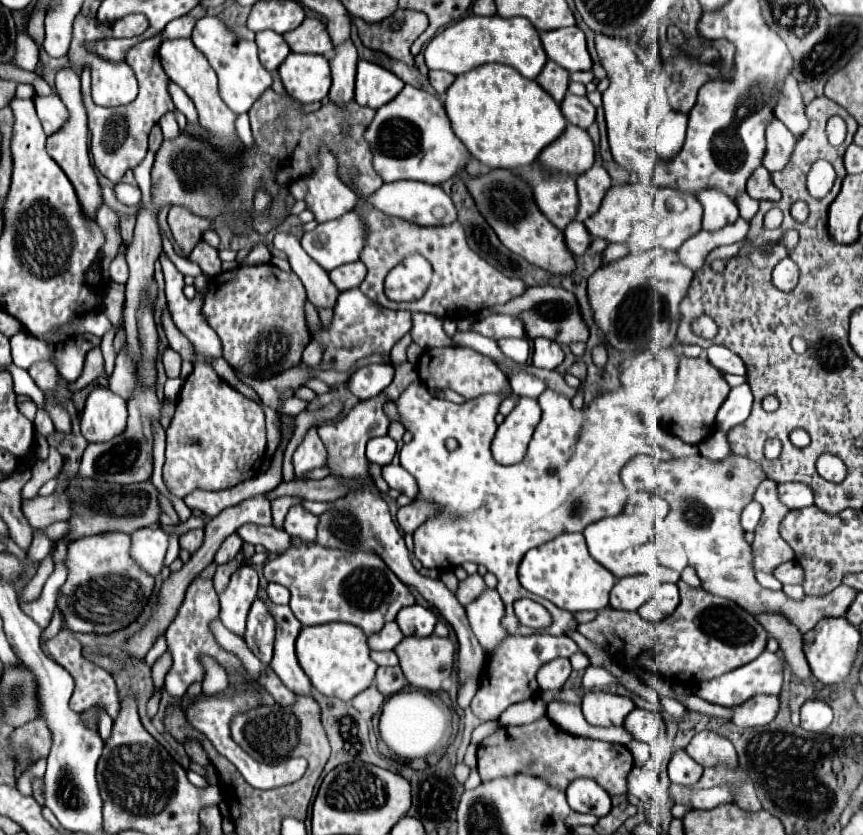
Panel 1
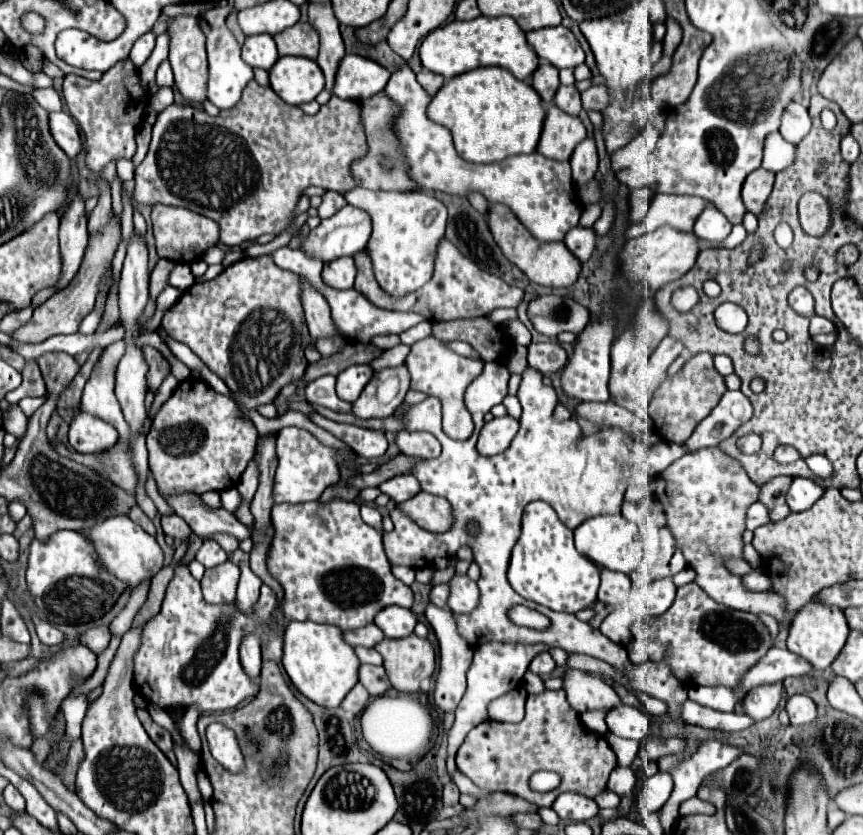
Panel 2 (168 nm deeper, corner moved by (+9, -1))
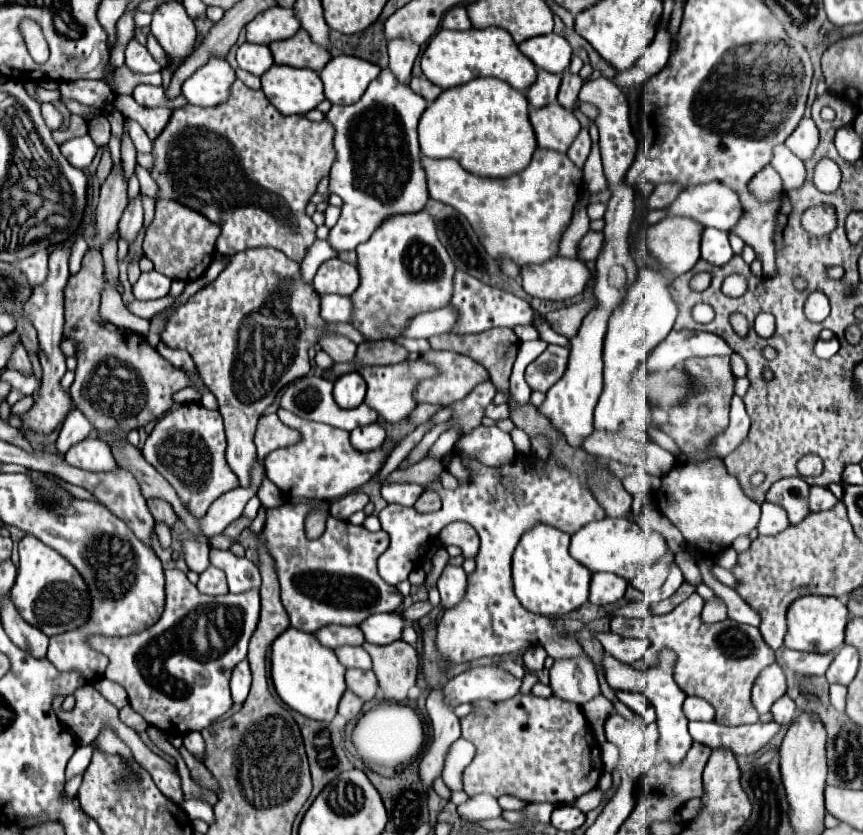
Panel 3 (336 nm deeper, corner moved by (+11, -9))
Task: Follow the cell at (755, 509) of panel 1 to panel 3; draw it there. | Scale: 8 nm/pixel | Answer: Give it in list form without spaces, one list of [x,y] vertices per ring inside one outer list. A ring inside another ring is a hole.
[[[764,501],[762,503],[762,517],[756,527],[758,535],[774,535],[780,529],[784,529],[786,525],[790,525],[790,523],[788,523],[788,517],[784,517],[784,509],[780,509],[774,503]]]

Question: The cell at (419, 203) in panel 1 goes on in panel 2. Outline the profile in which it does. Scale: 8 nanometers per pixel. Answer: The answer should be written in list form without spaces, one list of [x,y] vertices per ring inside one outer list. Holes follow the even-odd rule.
[[[354,187],[344,193],[346,201],[360,207],[372,217],[372,237],[366,243],[366,251],[372,259],[374,277],[378,285],[396,297],[408,295],[432,279],[436,247],[444,237],[446,207],[434,195],[426,191],[368,191]]]

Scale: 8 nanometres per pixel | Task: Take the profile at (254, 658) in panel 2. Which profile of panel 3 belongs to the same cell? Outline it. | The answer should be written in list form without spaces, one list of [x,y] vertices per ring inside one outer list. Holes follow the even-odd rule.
[[[244,659],[240,665],[236,665],[236,669],[232,673],[232,681],[230,681],[234,703],[244,703],[246,701],[248,691],[250,691],[250,683],[252,683],[252,673],[250,673],[248,659]]]

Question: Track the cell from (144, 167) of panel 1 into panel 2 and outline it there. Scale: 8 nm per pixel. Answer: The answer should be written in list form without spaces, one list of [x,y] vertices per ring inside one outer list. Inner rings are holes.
[[[120,159],[116,162],[116,169],[118,176],[123,182],[132,180],[134,178],[135,167],[132,160]]]

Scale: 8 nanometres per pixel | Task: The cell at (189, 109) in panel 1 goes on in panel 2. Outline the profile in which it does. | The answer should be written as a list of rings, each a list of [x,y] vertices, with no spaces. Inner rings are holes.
[[[166,59],[166,61],[162,61],[162,63],[158,65],[156,83],[158,83],[158,87],[162,87],[162,85],[174,85],[174,77],[172,77],[172,69],[170,69],[168,59]]]

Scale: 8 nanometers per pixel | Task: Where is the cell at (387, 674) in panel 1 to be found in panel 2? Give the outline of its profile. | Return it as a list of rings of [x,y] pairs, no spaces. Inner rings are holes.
[[[360,665],[358,671],[358,681],[366,687],[366,691],[372,697],[380,697],[390,689],[390,681],[388,675],[384,671],[384,667],[376,667],[376,665]]]

